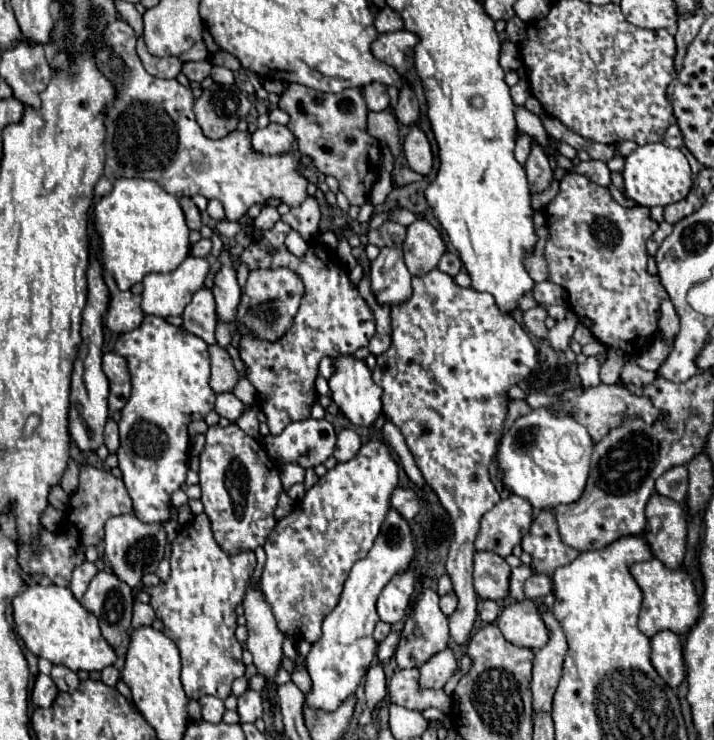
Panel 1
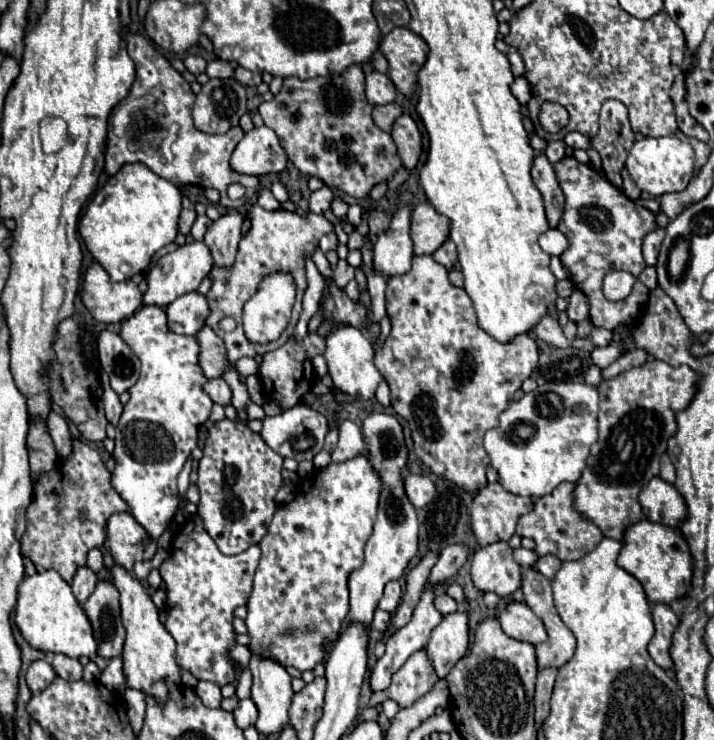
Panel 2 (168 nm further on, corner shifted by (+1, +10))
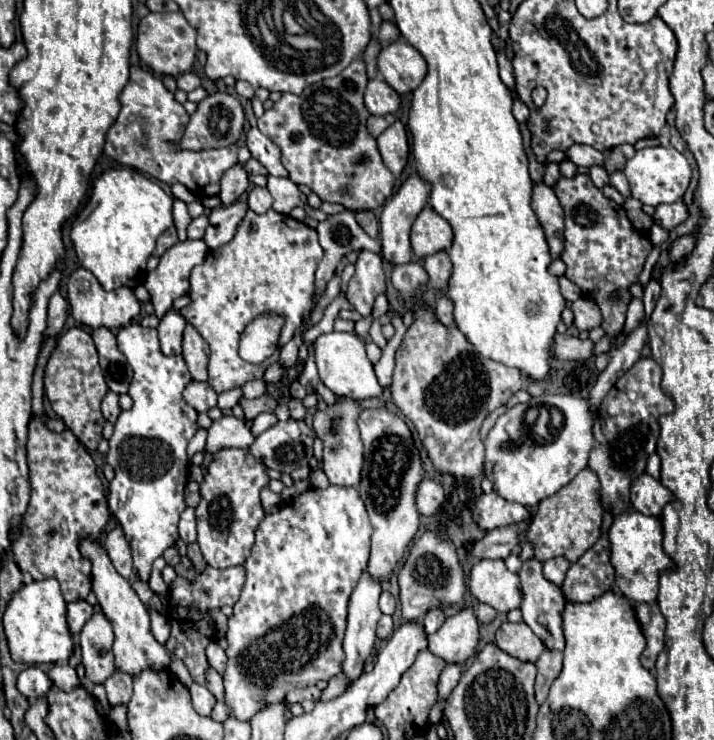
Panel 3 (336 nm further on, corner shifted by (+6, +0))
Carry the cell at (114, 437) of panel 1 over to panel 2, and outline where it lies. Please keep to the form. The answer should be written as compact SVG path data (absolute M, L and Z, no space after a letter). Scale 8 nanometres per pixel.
M110 386L104 388L104 396L102 396L102 402L104 402L104 412L106 412L106 418L112 426L118 424L118 418L122 414L122 404L118 400L118 394L112 392Z

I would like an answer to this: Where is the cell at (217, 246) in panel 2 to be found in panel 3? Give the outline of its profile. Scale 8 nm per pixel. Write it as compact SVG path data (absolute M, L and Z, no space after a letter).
M237 200L235 204L229 204L229 206L213 208L209 214L207 232L203 236L207 246L215 248L215 246L227 244L235 236L237 224L241 222L241 218L245 216L247 210L249 210L249 206L243 200Z

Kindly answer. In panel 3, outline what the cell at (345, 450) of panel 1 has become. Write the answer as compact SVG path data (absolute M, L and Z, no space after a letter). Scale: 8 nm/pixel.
M341 398L335 404L327 406L325 410L317 410L313 414L313 432L323 442L323 470L333 486L359 486L361 468L363 468L363 442L359 436L359 414L363 406L359 400Z

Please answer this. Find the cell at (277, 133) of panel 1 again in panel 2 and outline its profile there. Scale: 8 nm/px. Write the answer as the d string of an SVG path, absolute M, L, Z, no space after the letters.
M268 126L252 128L236 146L232 168L240 174L270 174L286 170L286 152L280 138Z

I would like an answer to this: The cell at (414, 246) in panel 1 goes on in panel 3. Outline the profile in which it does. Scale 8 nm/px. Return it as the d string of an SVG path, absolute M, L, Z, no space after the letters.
M425 206L411 228L411 248L417 258L447 250L453 242L453 230L445 218Z

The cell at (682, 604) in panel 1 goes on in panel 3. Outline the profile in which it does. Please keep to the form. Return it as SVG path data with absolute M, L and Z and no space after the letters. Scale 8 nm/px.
M629 508L613 518L613 524L607 532L611 544L611 564L615 566L615 586L629 602L653 602L657 598L659 572L671 568L673 562L663 554L663 534L661 522L657 516L641 514L635 508Z

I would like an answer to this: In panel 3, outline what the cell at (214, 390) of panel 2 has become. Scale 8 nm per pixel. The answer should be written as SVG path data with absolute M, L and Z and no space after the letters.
M189 382L183 390L183 398L189 406L193 406L197 412L207 412L217 404L217 394L209 386L209 382Z

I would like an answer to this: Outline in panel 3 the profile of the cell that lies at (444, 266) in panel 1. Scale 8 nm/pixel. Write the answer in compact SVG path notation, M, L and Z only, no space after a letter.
M441 250L441 252L427 256L425 258L425 270L429 274L429 286L439 290L439 292L445 292L449 276L451 276L451 260L449 260L447 252Z

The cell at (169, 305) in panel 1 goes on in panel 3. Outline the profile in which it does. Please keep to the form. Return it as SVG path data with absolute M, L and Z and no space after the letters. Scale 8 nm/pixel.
M185 240L173 244L159 260L159 266L147 276L145 288L151 294L155 316L161 320L171 308L173 300L187 294L189 274L193 266L201 264L209 252L205 240Z

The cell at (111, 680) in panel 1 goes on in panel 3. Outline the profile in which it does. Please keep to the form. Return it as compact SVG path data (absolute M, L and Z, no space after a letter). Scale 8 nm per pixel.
M115 672L113 676L107 678L105 690L107 690L107 698L111 706L127 704L133 694L133 678L125 672Z

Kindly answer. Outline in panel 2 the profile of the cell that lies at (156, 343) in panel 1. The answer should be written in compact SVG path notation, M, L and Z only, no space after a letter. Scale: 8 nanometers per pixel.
M142 306L134 316L126 318L120 328L120 338L132 348L132 352L142 362L142 372L138 382L128 390L130 400L124 406L120 422L116 426L116 448L114 460L116 468L112 472L112 486L114 490L126 500L130 506L132 516L136 516L138 524L144 524L152 536L160 538L160 534L170 526L176 510L178 510L178 490L176 490L176 476L186 464L190 452L196 448L198 430L208 420L212 400L204 392L206 376L200 368L198 354L200 344L196 336L180 336L168 328L166 312L158 306Z

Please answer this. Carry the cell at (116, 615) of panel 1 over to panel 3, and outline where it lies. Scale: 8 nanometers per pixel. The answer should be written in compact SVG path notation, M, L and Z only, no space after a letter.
M97 612L93 614L91 622L85 624L81 632L81 650L83 650L83 666L85 666L85 676L93 684L103 684L113 672L113 630L107 618Z

